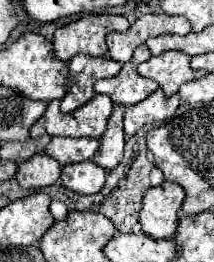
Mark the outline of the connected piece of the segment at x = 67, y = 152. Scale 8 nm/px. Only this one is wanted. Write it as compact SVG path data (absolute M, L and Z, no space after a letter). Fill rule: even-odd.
M51 137L45 153L57 159L61 165L87 161L99 149L99 139L71 139L71 137Z

